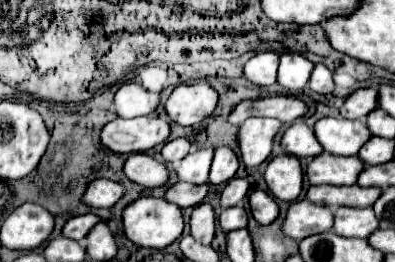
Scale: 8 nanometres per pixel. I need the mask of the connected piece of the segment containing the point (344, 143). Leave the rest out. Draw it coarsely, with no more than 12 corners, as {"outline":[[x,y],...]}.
{"outline":[[323,117],[313,131],[323,151],[357,155],[371,137],[363,119]]}

